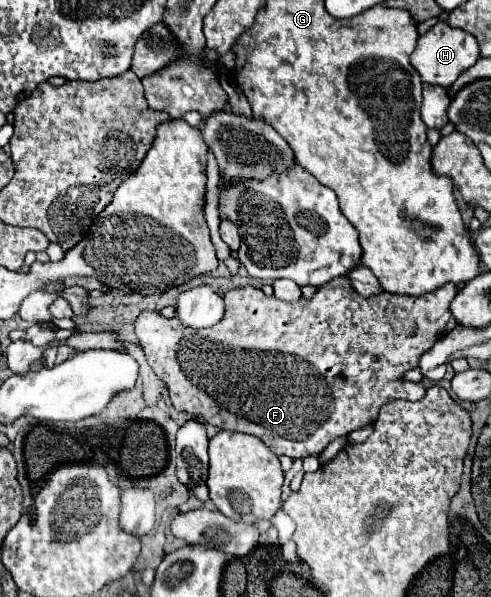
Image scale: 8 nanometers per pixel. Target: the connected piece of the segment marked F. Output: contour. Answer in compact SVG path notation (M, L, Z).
M337 277L333 279L333 283L327 283L323 287L317 289L317 293L311 299L297 299L293 303L281 301L275 295L267 297L261 289L253 287L253 285L245 285L245 287L237 287L225 293L225 317L209 327L209 329L191 329L185 327L179 319L167 319L157 315L155 311L143 311L139 313L139 317L133 321L135 325L135 335L147 355L149 365L153 367L155 375L159 375L171 395L171 403L177 411L185 411L193 417L203 417L207 423L219 427L219 429L229 429L229 431L241 431L241 433L251 433L255 437L259 437L261 441L265 441L271 451L275 455L289 455L289 457L307 457L307 455L319 455L329 441L333 441L335 437L341 435L349 435L351 431L363 427L369 421L377 419L379 409L393 401L393 399L421 399L425 395L425 387L419 383L409 383L409 381L401 381L401 375L409 369L415 369L419 365L419 359L425 351L429 351L433 347L433 343L441 337L445 337L449 331L453 331L453 327L457 325L457 321L453 319L451 311L449 311L449 303L455 299L457 295L457 285L455 283L445 283L443 287L435 289L433 293L427 295L393 295L393 293L383 293L383 295L375 295L375 297L361 297L357 295L357 291L353 291L353 285L349 283L349 277Z

